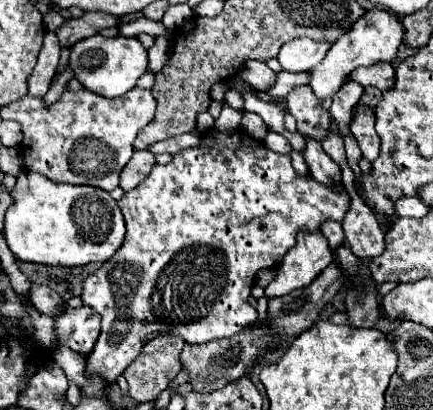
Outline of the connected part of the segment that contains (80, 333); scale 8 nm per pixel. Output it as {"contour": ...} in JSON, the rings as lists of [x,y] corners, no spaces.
{"contour":[[[86,305],[78,309],[68,307],[64,315],[54,321],[54,329],[60,345],[78,353],[90,353],[100,333],[100,315]]]}

